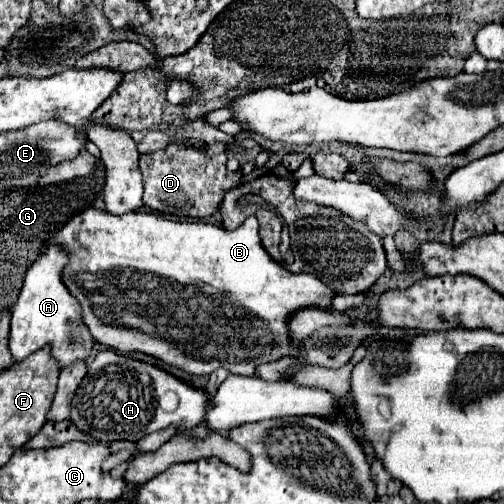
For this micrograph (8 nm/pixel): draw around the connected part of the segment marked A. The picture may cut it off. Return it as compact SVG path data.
M52 246L26 272L22 292L12 308L10 318L8 348L16 364L44 346L50 346L50 356L54 356L60 370L74 362L88 360L92 354L94 338L80 318L80 304L76 304L74 296L70 296L68 288L62 282L62 268L66 262L68 254L60 246Z

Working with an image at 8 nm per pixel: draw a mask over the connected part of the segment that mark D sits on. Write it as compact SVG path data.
M170 144L164 150L140 154L140 170L144 176L144 206L162 214L174 214L174 216L186 216L186 218L206 218L212 216L220 208L220 200L230 188L240 186L242 172L230 172L226 168L226 154L208 156L202 148L196 146L174 146Z

